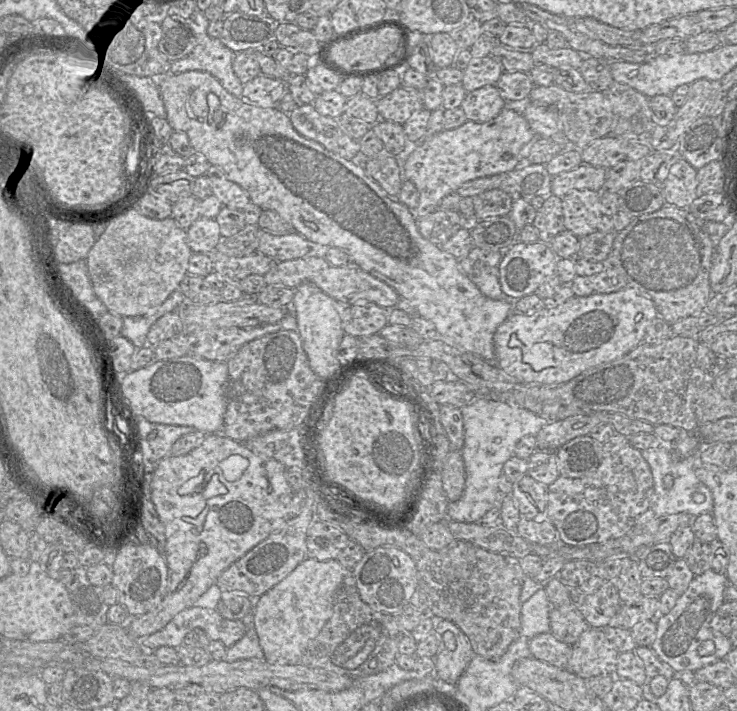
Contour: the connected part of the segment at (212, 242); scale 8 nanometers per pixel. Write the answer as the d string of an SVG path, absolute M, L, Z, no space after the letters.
M200 217L186 230L187 245L195 254L213 252L222 240L215 219Z

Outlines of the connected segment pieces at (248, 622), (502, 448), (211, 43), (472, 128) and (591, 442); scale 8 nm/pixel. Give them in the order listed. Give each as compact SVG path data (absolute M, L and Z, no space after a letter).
M254 601L251 612L242 620L226 619L216 609L189 607L178 613L161 630L143 638L141 646L152 649L161 646L177 648L182 645L187 633L194 628L201 628L211 640L222 641L230 647L243 638L247 628L252 627L254 612Z
M477 397L461 408L464 425L464 445L461 450L466 480L462 496L449 502L447 518L457 522L476 523L492 508L500 507L506 496L499 490L499 478L504 463L513 456L517 442L526 435L536 435L549 421L534 413L502 400Z
M196 6L191 15L191 28L196 38L196 45L188 55L171 62L170 73L205 71L217 78L229 93L242 97L243 83L232 69L235 52L225 46L219 38L207 33L208 23L209 20L203 11Z
M508 105L490 121L467 120L457 128L424 137L403 165L404 180L411 181L419 194L414 214L422 218L434 212L445 196L466 182L515 170L523 163L521 150L535 136L518 106Z
M590 435L578 436L556 450L560 475L582 478L593 473L603 458L603 443Z

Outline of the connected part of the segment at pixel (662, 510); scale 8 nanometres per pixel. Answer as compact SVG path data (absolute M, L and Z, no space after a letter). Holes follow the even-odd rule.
M672 445L641 452L643 458L649 464L653 476L654 490L650 500L650 509L654 511L657 517L677 513L686 513L692 516L706 512L712 513L714 506L712 492L695 475L695 469L700 465L698 461L699 450L696 454L686 458L676 457L672 451ZM666 475L673 477L673 486L669 489L663 486L663 478Z

